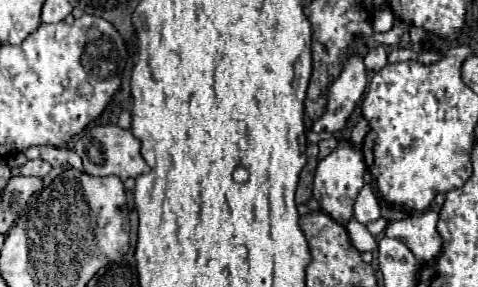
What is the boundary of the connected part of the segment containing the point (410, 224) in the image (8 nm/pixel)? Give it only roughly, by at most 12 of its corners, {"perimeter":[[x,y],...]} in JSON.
{"perimeter":[[428,209],[390,223],[384,233],[406,243],[424,265],[436,259],[442,239],[438,213]]}

